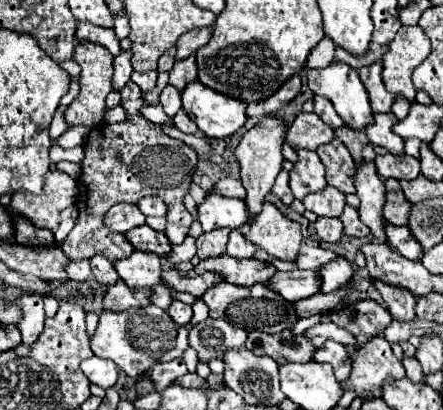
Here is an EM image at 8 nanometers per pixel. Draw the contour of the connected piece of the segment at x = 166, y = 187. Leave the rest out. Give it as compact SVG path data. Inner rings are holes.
M131 82L121 90L121 106L127 110L125 122L107 124L101 122L93 128L85 140L85 158L81 164L79 176L79 218L73 230L67 234L61 244L69 260L93 258L95 254L107 256L111 262L117 262L133 252L133 246L125 240L123 234L109 232L103 226L107 210L119 202L137 202L143 196L159 196L167 204L167 230L165 236L171 244L183 244L191 228L191 214L183 206L183 194L189 190L197 168L197 154L191 146L181 140L173 140L161 132L159 124L147 122L139 116L139 106L145 106L141 98L141 88Z

